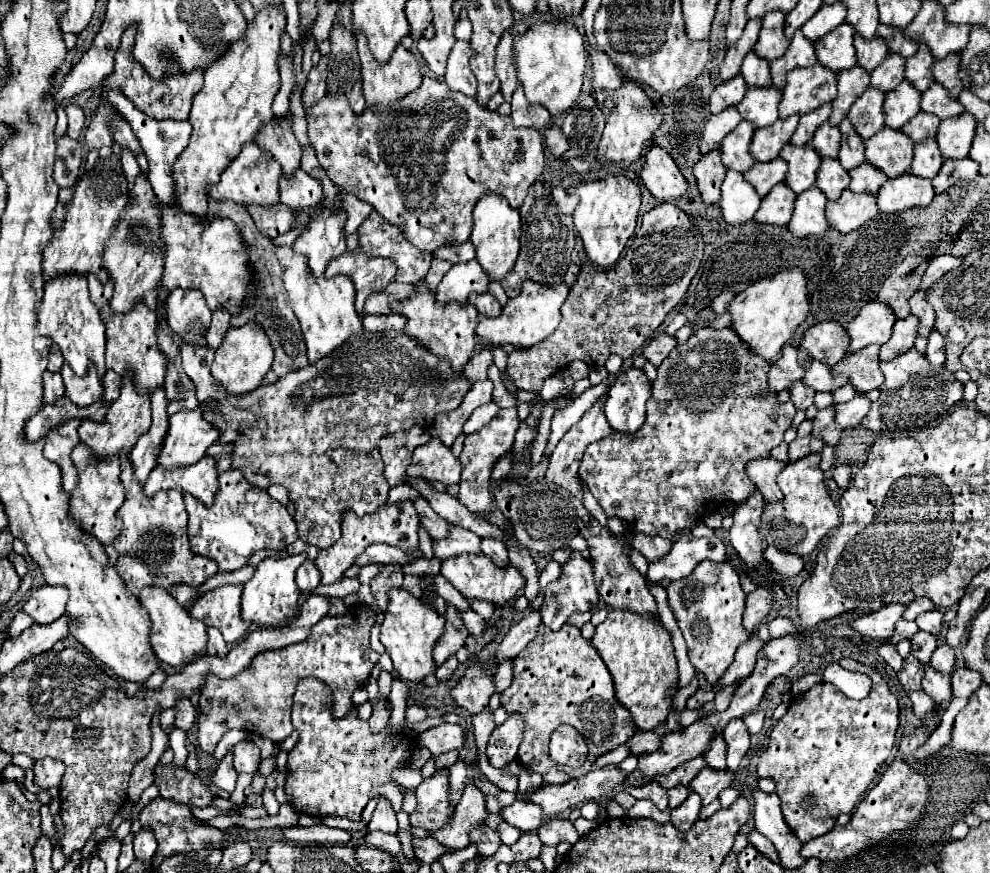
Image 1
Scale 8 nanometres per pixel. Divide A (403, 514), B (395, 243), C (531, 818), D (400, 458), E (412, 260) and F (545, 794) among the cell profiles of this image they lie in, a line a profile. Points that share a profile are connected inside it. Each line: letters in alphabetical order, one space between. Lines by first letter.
A
B E
C
D
F

